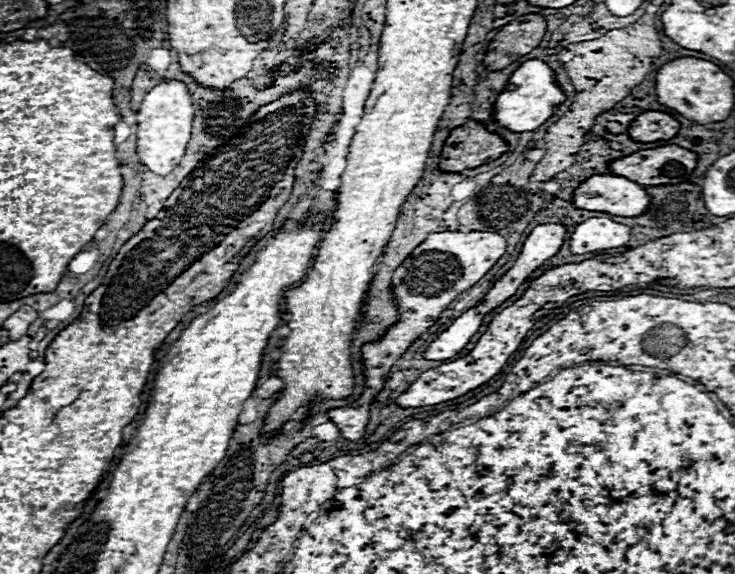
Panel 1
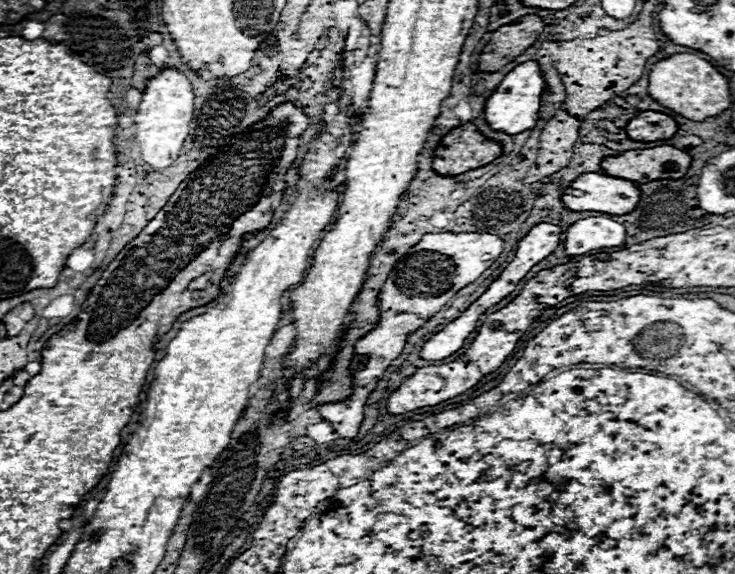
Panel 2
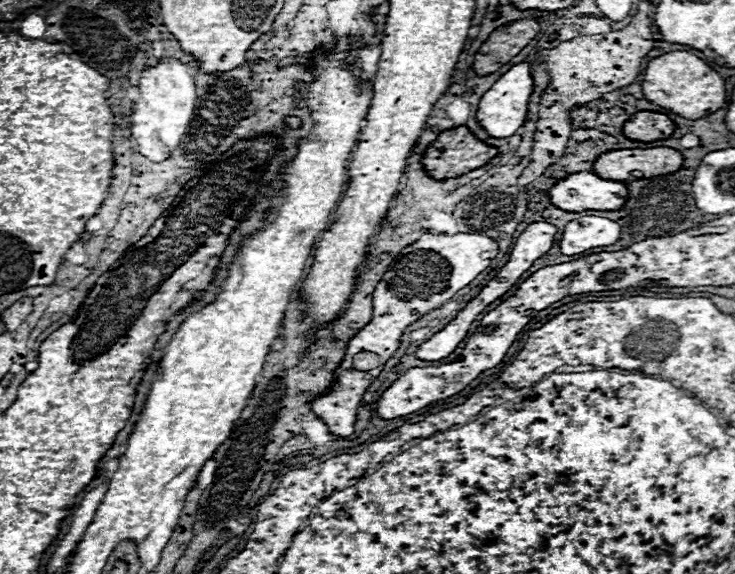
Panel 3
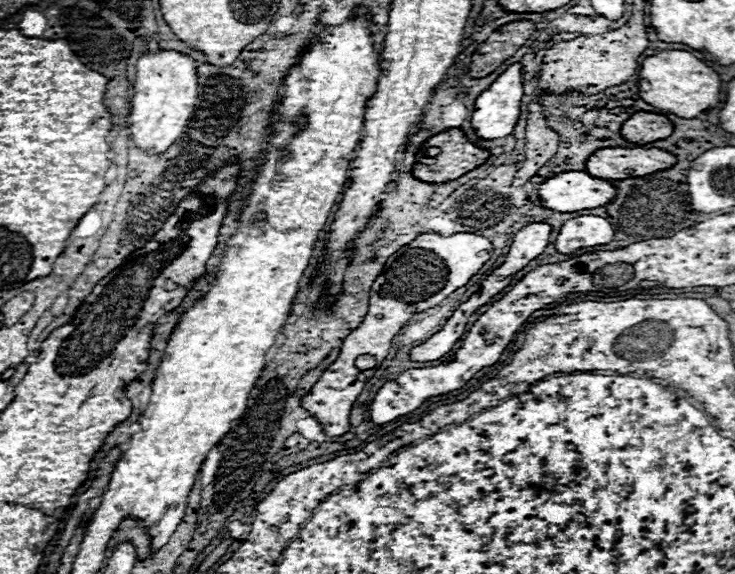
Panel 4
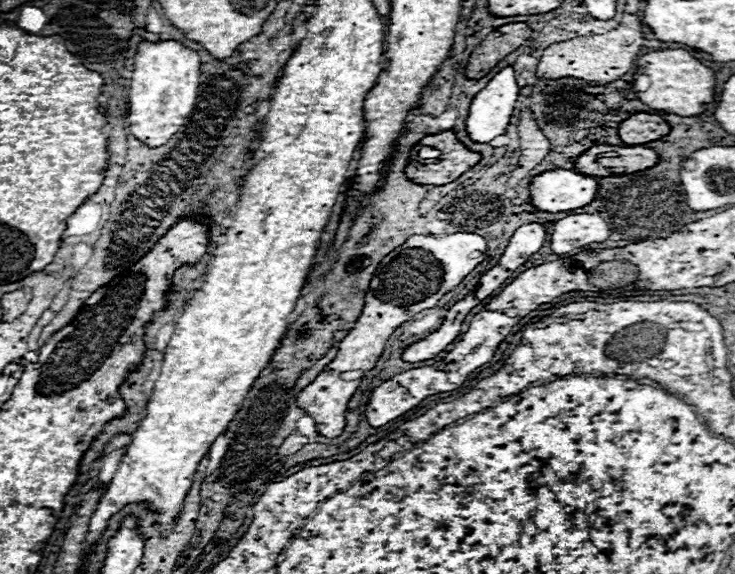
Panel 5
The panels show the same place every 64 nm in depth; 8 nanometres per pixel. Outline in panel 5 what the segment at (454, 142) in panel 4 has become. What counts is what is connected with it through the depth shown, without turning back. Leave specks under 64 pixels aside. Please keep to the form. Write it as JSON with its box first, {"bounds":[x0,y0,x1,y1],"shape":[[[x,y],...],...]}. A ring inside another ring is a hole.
{"bounds":[404,132,480,186],"shape":[[[440,132],[422,138],[410,150],[410,158],[408,158],[408,166],[404,168],[404,174],[414,184],[442,186],[454,182],[460,174],[470,170],[478,160],[480,154],[470,152],[462,142],[458,142],[454,132]],[[424,146],[440,150],[440,156],[430,160],[418,160],[418,150]]]}

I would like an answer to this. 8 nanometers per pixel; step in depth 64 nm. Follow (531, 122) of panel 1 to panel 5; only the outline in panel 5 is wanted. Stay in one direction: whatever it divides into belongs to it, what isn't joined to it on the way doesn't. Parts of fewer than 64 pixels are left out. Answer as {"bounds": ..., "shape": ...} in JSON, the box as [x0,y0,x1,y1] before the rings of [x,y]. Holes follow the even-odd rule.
{"bounds":[466,68,518,144],"shape":[[[502,68],[470,102],[466,132],[474,142],[486,144],[506,132],[514,102],[518,100],[514,70]]]}

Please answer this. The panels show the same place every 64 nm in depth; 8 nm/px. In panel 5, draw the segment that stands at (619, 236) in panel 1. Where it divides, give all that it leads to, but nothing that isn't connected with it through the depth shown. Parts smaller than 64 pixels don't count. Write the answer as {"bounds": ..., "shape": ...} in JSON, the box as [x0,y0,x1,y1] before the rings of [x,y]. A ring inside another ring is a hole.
{"bounds":[550,214,610,254],"shape":[[[570,214],[558,220],[550,232],[550,250],[554,254],[568,254],[592,242],[604,242],[610,228],[596,214]]]}

